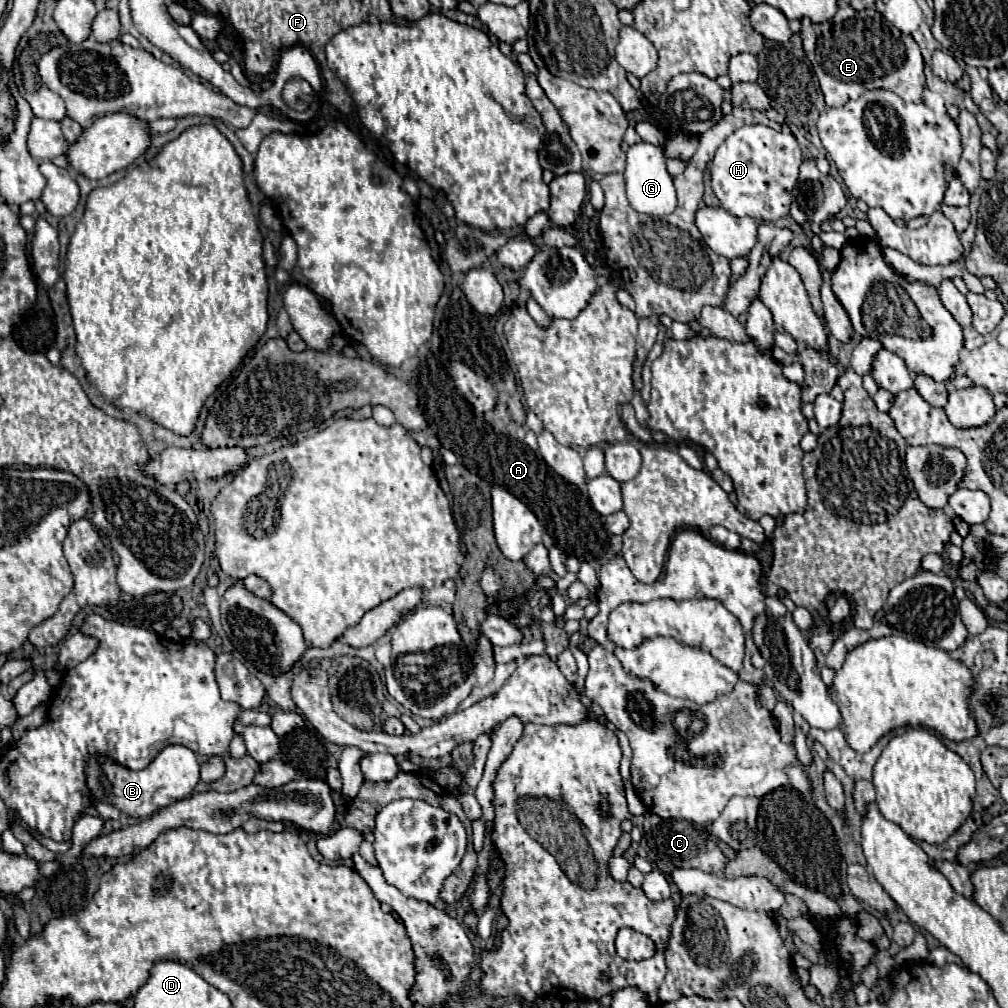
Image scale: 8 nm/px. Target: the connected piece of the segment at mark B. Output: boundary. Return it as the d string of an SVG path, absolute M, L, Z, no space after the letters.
M166 746L144 770L122 768L122 764L114 764L110 758L90 756L86 760L86 786L98 802L116 806L120 812L132 818L152 816L160 808L182 800L192 794L194 786L200 780L200 764L192 750L186 746Z

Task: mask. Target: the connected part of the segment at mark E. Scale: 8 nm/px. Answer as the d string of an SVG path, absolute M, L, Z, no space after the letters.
M842 4L836 16L824 24L814 24L810 18L802 18L800 36L828 108L842 106L848 100L858 98L862 92L876 88L890 90L904 100L922 102L926 78L918 44L912 36L900 34L896 38L892 32L888 36L884 18L874 8L858 12L848 4Z

